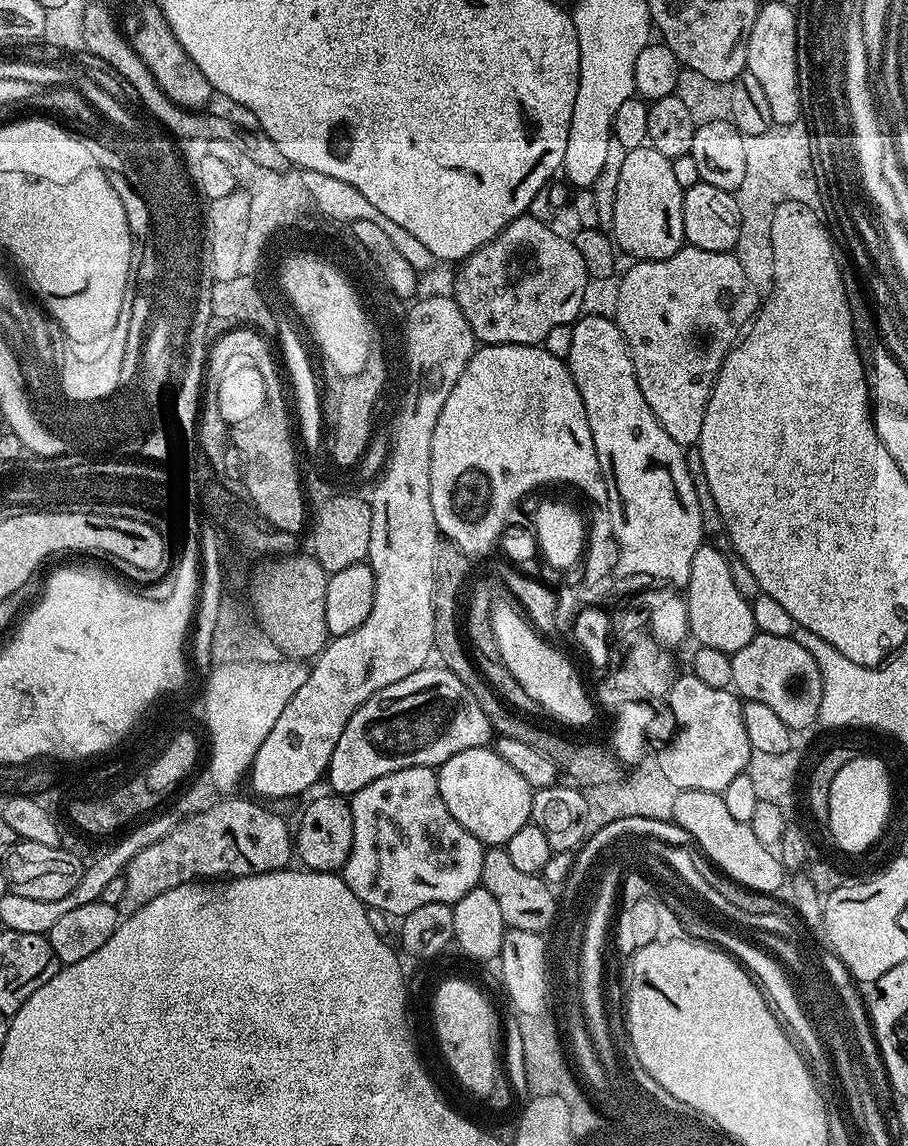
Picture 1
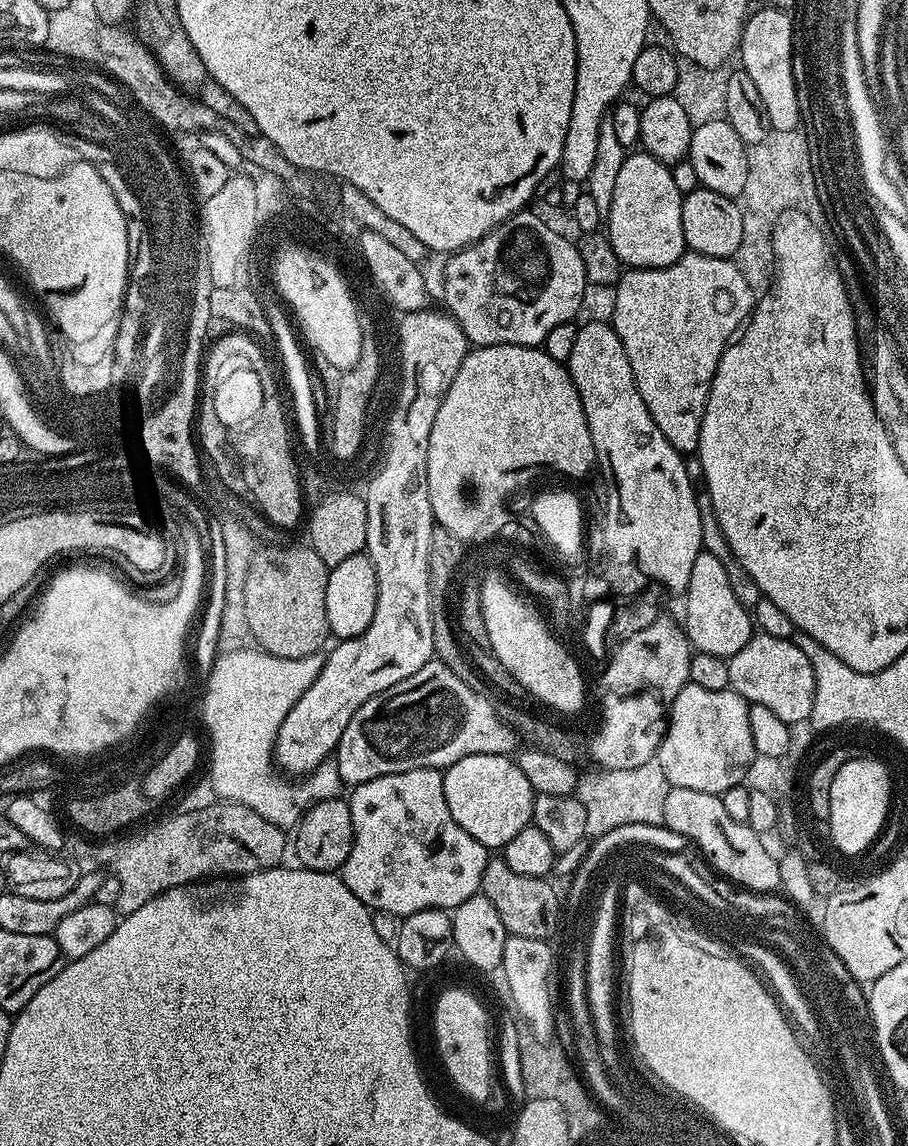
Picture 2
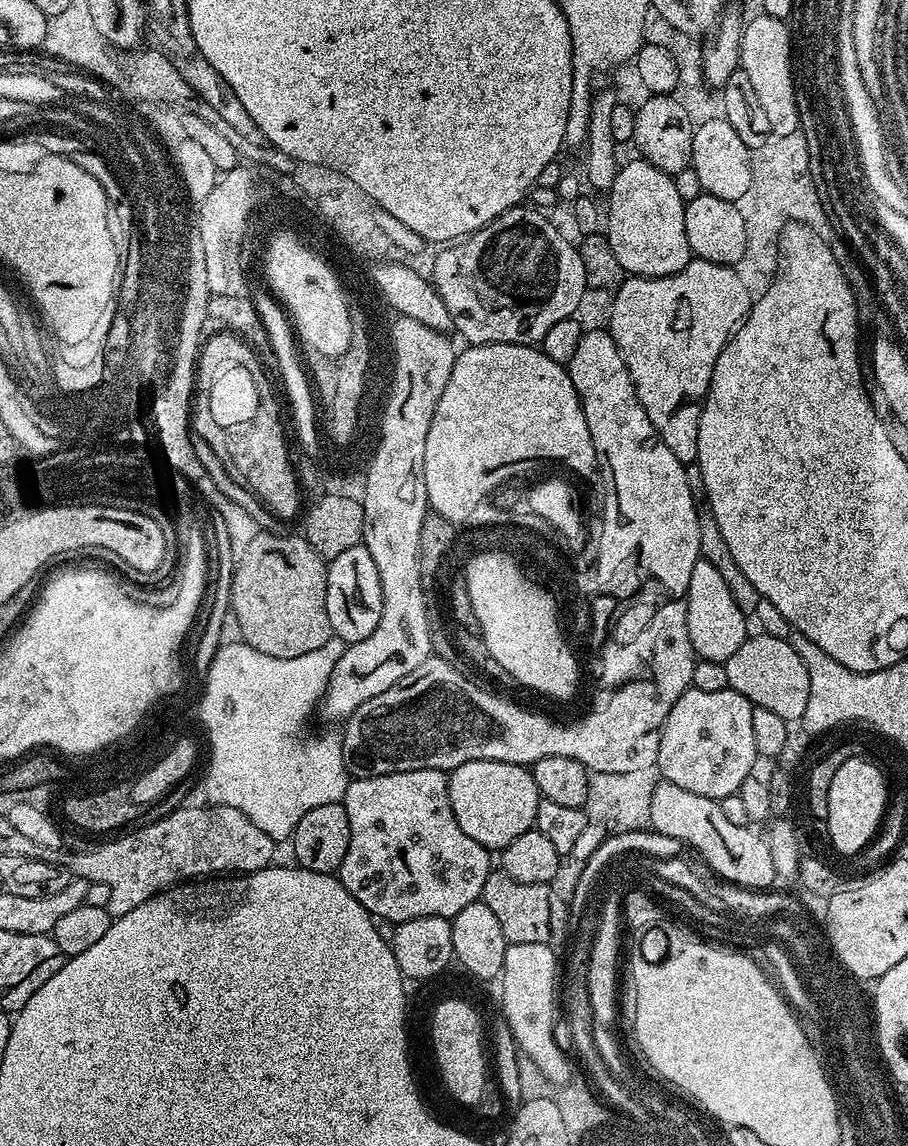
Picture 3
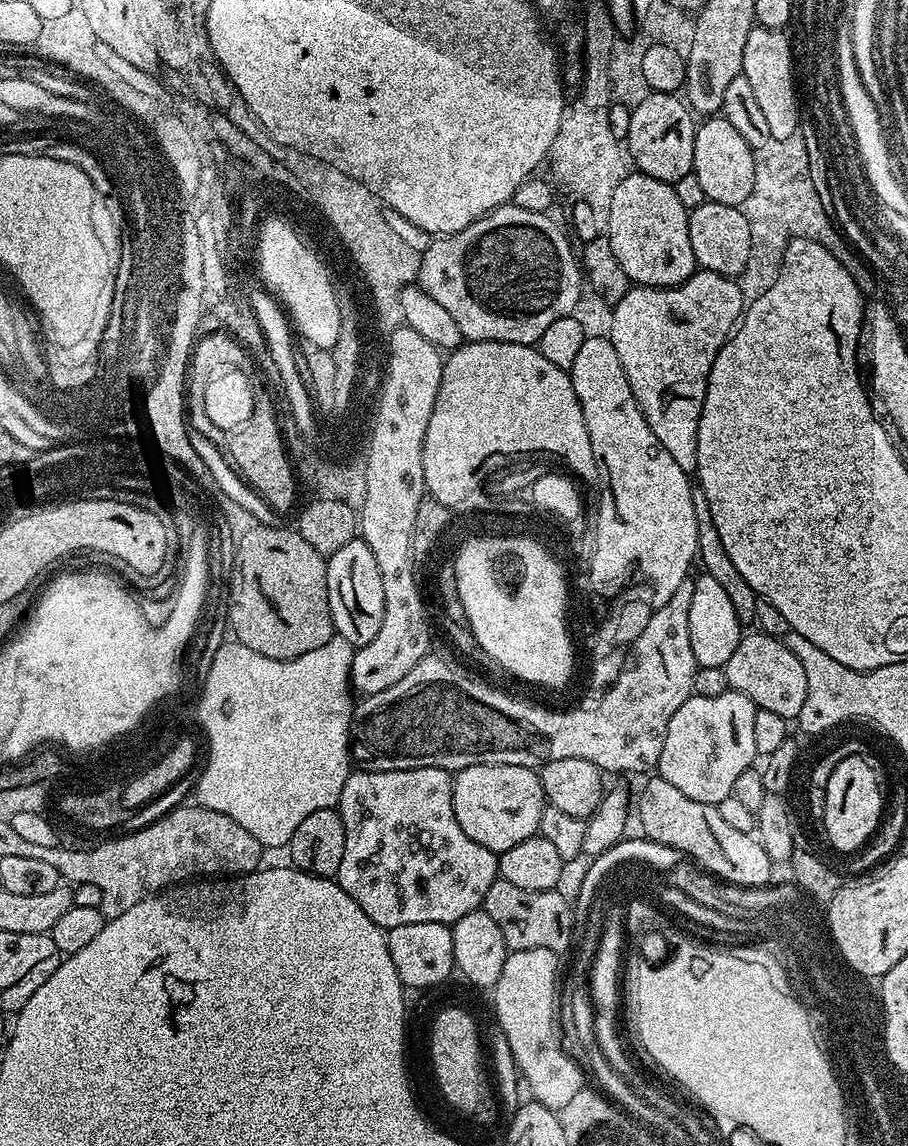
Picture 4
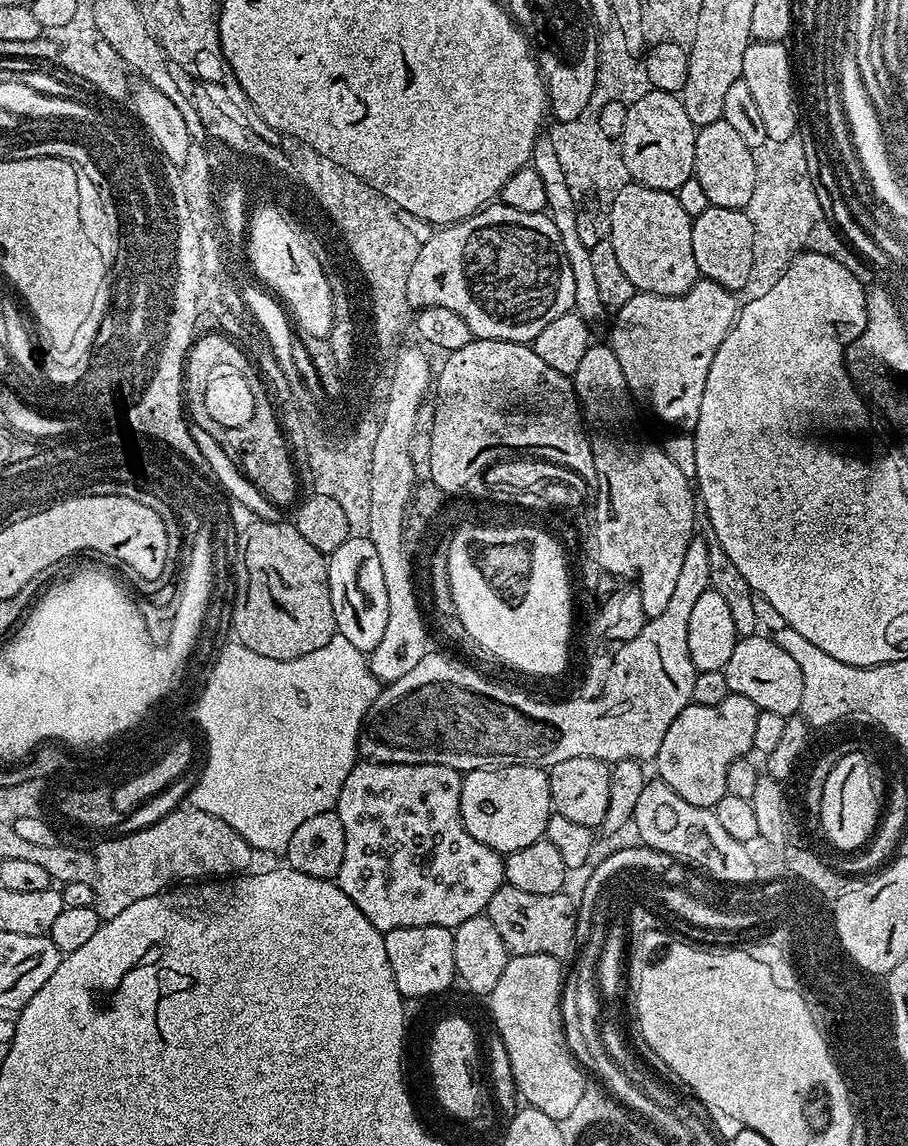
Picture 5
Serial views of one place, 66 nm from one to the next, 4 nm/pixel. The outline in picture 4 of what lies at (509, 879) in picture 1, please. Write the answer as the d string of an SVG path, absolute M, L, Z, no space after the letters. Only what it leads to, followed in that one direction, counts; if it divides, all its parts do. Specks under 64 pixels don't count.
M497 878L486 890L486 898L482 911L490 914L494 922L498 922L498 930L502 930L502 938L509 950L550 950L557 954L571 949L574 944L573 905L562 898L555 890L550 892L527 892L518 890L510 882Z

